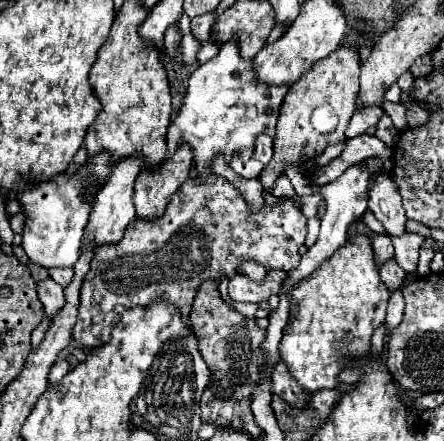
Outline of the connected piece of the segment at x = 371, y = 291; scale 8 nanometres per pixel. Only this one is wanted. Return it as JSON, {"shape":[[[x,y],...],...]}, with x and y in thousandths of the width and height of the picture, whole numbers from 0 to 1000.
{"shape":[[[788,535],[703,626],[658,649],[653,676],[667,685],[631,771],[635,816],[689,889],[757,880],[757,853],[770,844],[775,816],[829,798],[838,753],[869,721],[878,658],[851,626],[833,535]]]}

